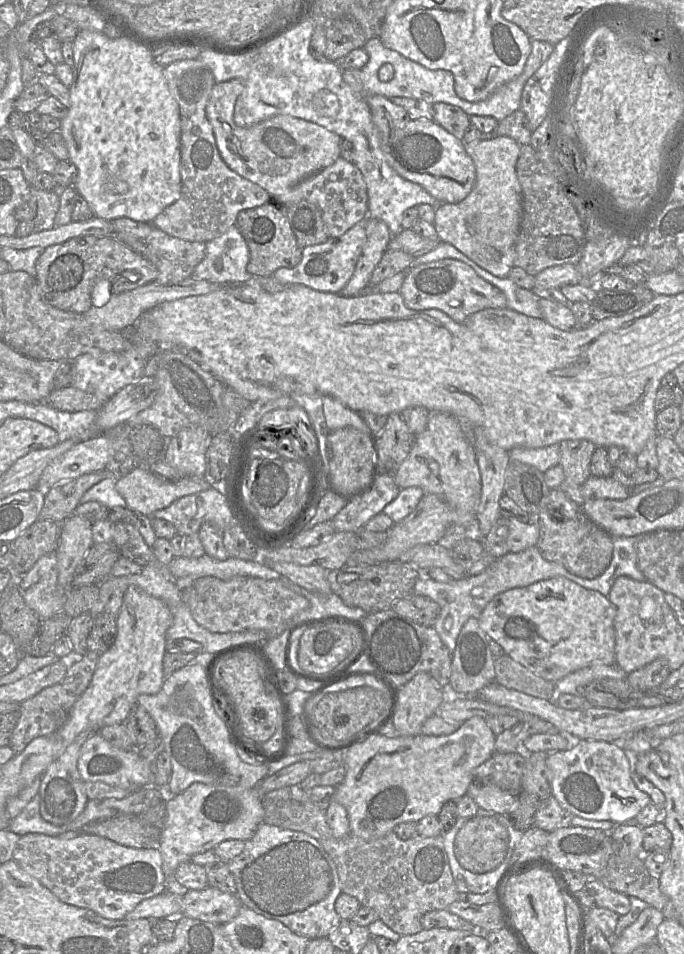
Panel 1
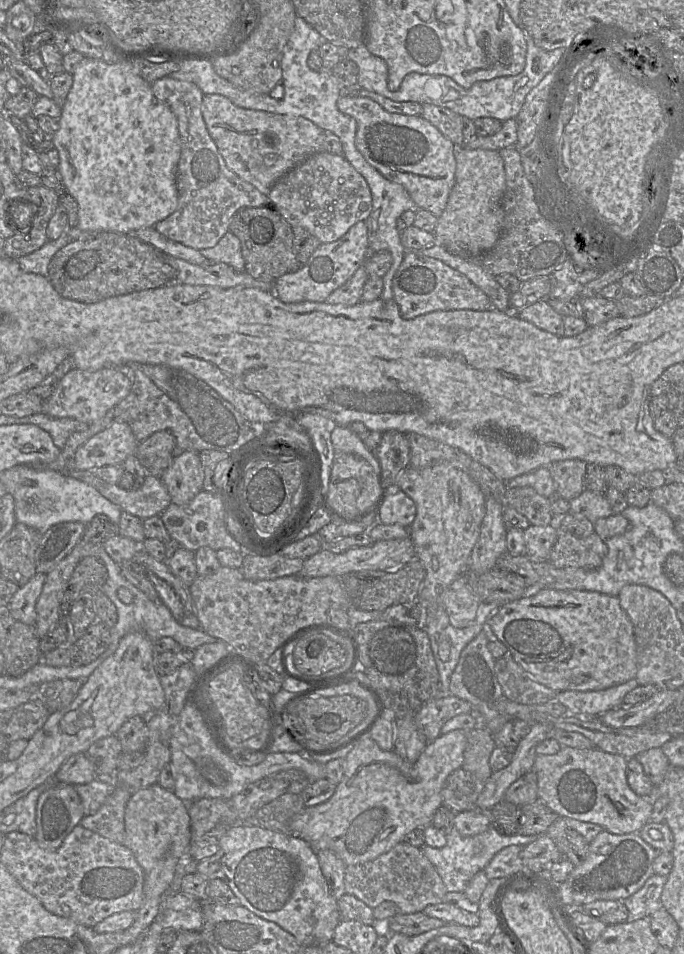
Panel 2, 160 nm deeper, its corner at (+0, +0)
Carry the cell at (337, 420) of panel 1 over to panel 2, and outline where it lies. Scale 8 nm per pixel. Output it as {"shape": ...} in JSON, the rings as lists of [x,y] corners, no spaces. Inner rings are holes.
{"shape":[[[337,425],[331,433],[331,441],[335,453],[357,454],[364,458],[378,474],[381,475],[381,465],[374,451],[369,450],[362,439],[349,426]]]}

